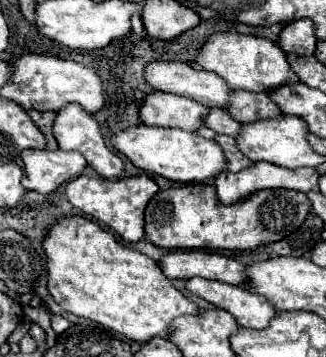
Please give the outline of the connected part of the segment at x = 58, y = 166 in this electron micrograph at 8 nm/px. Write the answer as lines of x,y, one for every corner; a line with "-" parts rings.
23,150
17,162
23,170
23,186
39,194
57,190
63,182
79,176
87,164
79,152
63,150

